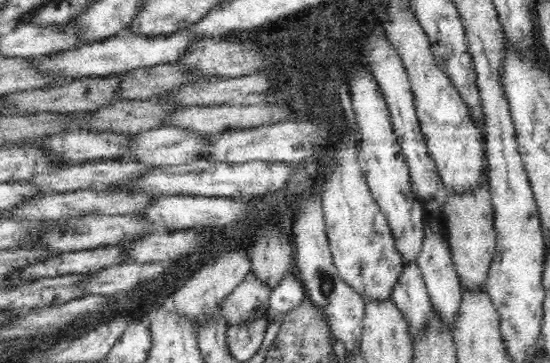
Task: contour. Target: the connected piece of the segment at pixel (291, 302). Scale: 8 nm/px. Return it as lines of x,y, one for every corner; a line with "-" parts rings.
296,274
286,275
280,285
274,291
271,291
269,298
269,309
264,318
268,320
269,325
276,316
283,317
291,309
296,309
298,305
307,297
303,286
299,282

